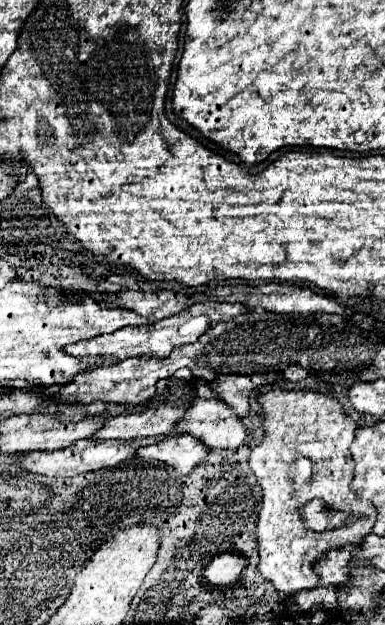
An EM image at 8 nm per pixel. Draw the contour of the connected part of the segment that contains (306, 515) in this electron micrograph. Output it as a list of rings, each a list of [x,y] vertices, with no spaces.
[[[317,498],[307,502],[305,506],[301,506],[299,516],[301,516],[301,520],[305,520],[305,528],[309,528],[311,532],[335,530],[335,528],[347,526],[349,522],[355,522],[361,518],[361,516],[349,516],[345,512],[331,510],[325,502],[321,502]]]

